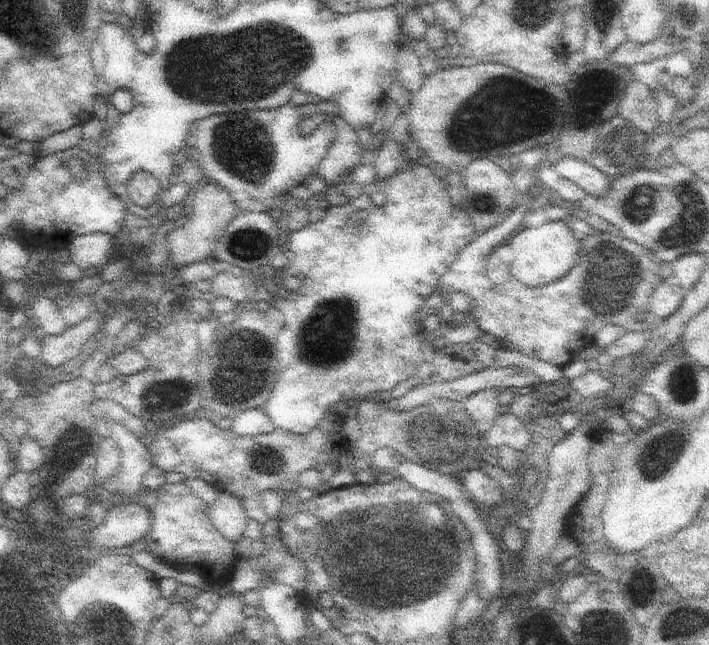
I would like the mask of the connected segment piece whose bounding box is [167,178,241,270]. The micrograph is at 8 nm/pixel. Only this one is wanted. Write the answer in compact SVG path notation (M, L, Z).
M209 178L195 190L195 200L191 208L187 210L187 222L181 228L175 228L171 234L167 234L167 262L175 268L193 264L193 262L203 262L211 252L215 250L219 238L225 234L227 226L231 220L239 216L241 210L237 210L235 200L231 198L231 192L217 182L209 182Z

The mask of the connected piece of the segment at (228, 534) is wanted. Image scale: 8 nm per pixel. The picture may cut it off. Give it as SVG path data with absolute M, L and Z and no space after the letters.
M219 490L215 502L209 506L209 520L223 538L231 542L239 542L243 538L243 530L247 526L249 516L245 514L245 506L237 496Z

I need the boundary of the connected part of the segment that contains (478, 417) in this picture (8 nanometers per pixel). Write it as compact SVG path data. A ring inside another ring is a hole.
M481 390L471 394L465 402L465 410L471 418L471 422L475 424L477 432L481 434L481 438L493 428L495 420L499 418L499 392L495 390Z

